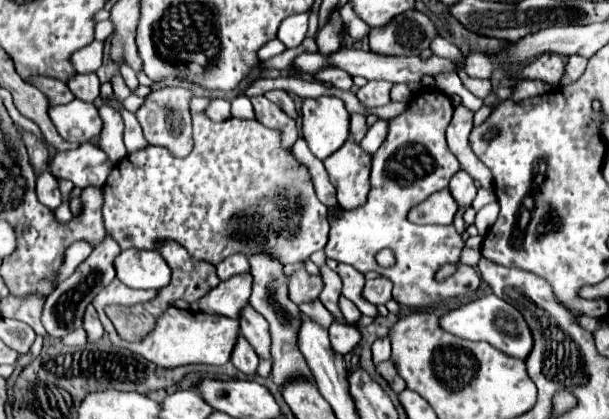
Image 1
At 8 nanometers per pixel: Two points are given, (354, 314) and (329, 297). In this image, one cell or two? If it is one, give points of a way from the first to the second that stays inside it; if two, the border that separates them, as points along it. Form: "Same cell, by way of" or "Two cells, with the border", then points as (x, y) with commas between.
Two cells, with the border (342, 296), (339, 300), (339, 306), (342, 310), (342, 313), (344, 314), (344, 317), (347, 318), (349, 322), (358, 322)

